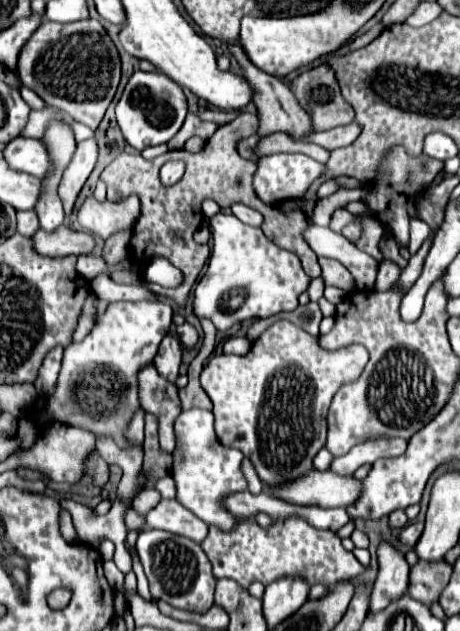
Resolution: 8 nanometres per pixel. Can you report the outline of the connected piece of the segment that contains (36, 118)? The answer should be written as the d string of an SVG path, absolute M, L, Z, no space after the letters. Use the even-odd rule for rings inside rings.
M43 108L43 110L33 110L29 114L29 122L25 126L25 130L21 132L21 136L29 136L29 138L43 138L47 124L53 118L61 118L59 112L55 112L55 108Z

